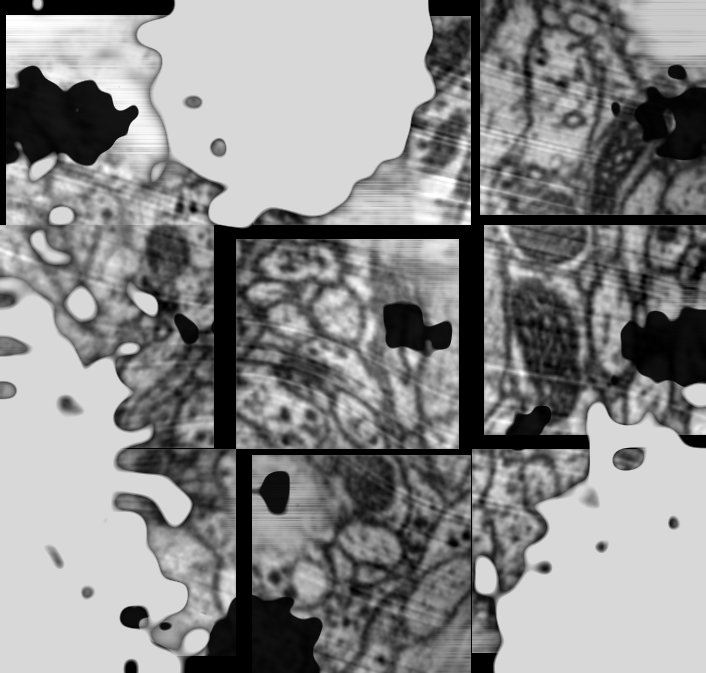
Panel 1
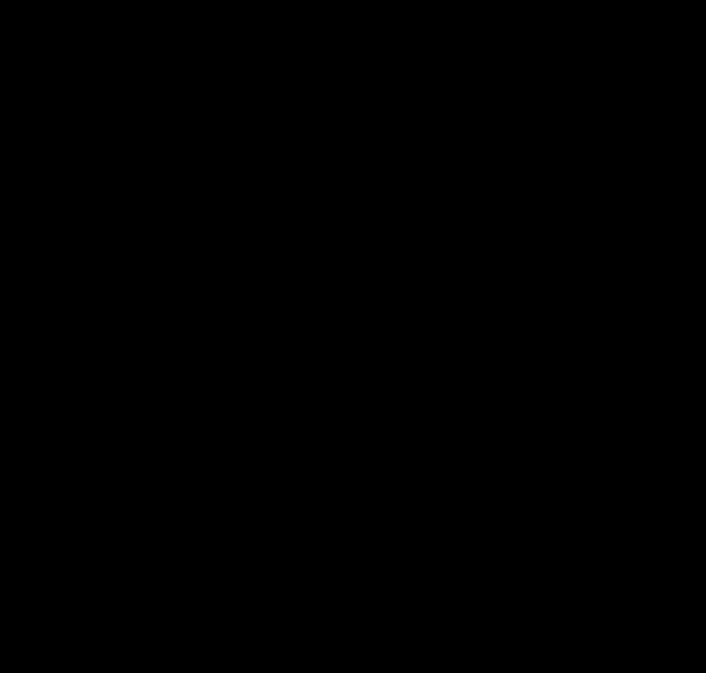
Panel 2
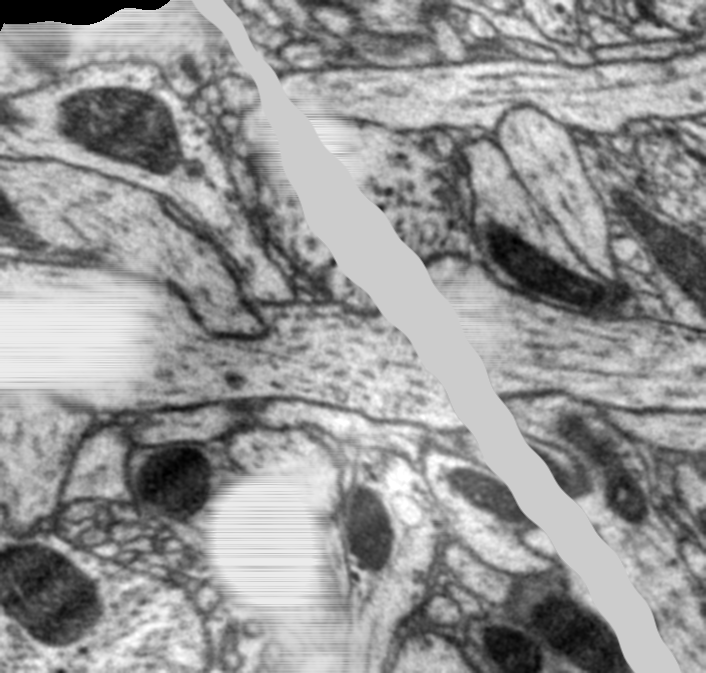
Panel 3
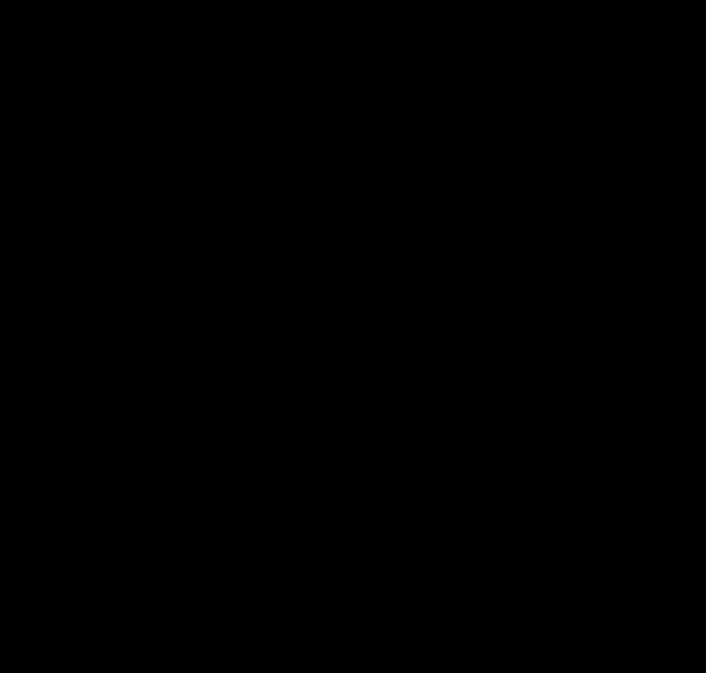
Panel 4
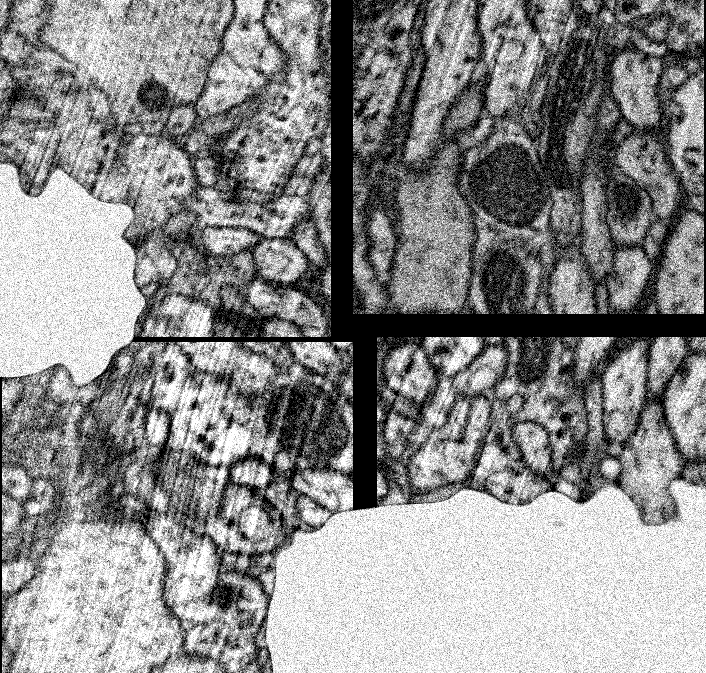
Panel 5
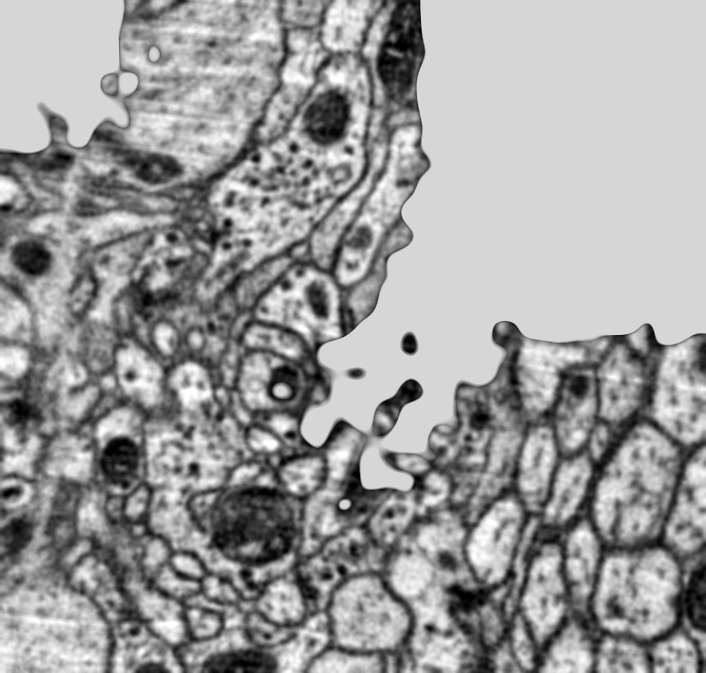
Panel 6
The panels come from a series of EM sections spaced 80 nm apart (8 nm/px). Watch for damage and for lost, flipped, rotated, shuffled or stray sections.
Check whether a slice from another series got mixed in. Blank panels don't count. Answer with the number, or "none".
3

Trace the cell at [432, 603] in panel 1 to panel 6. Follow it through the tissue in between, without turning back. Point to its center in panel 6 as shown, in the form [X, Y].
[366, 615]

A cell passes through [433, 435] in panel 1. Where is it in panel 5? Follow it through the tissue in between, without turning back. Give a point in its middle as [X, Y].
[453, 350]

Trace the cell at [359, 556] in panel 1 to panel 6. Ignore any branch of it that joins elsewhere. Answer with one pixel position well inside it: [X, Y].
[285, 604]

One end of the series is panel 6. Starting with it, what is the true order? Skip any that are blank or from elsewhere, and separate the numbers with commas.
6, 5, 1

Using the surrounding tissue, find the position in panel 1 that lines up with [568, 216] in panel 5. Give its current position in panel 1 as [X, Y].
[605, 254]

